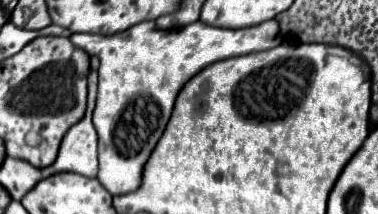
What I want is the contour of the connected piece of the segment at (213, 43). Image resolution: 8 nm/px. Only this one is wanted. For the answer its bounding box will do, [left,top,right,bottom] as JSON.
[71,20,281,196]

